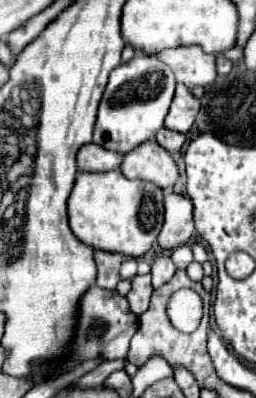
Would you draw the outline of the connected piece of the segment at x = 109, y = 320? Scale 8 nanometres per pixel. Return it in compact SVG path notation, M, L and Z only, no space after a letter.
M93 285L87 295L83 295L79 305L79 327L77 335L73 339L75 347L71 351L71 357L67 359L67 371L73 369L77 363L93 357L105 357L105 359L125 359L129 341L137 331L137 315L131 313L127 297L119 295L117 291L103 291L101 287Z

